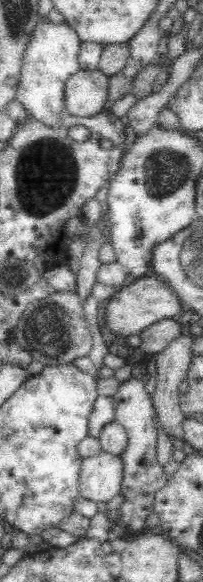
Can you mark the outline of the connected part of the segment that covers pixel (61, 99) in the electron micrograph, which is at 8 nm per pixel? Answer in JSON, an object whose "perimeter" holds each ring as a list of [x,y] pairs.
{"perimeter":[[[54,19],[39,20],[35,32],[33,32],[33,38],[27,46],[25,52],[20,82],[18,85],[18,92],[16,100],[23,106],[23,109],[27,112],[29,117],[33,117],[35,121],[53,129],[57,129],[62,126],[63,116],[65,114],[65,86],[67,80],[76,74],[79,70],[79,46],[81,40],[77,36],[77,33],[65,23],[56,23]]]}

